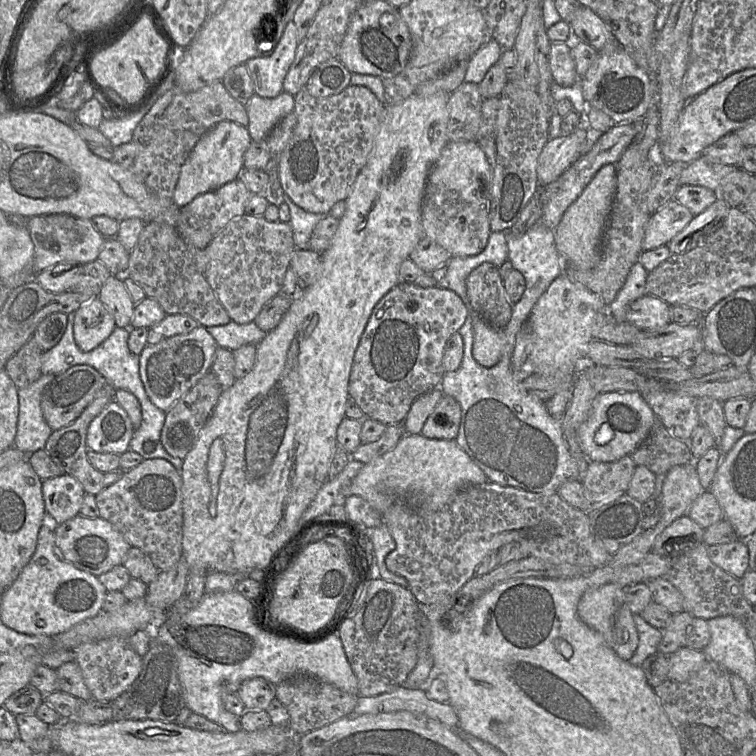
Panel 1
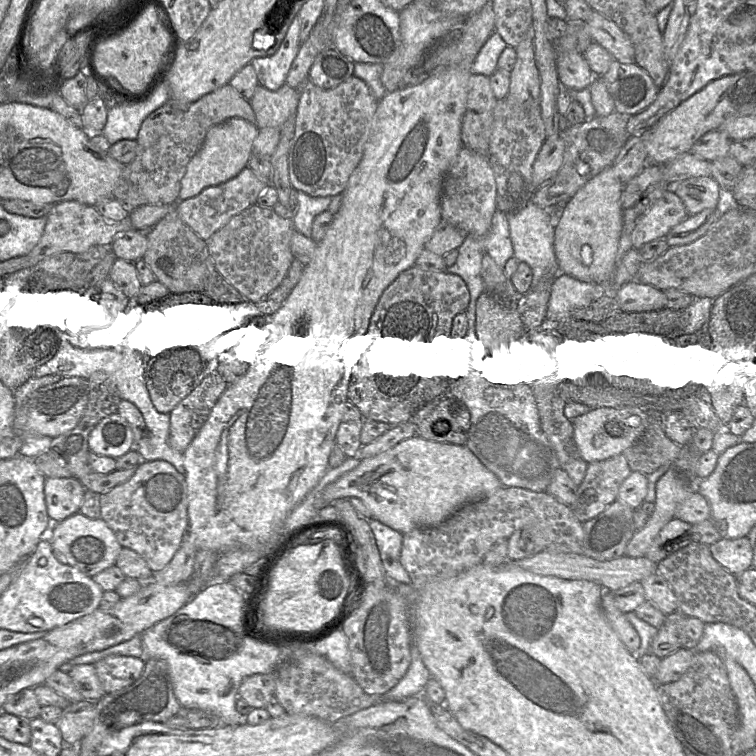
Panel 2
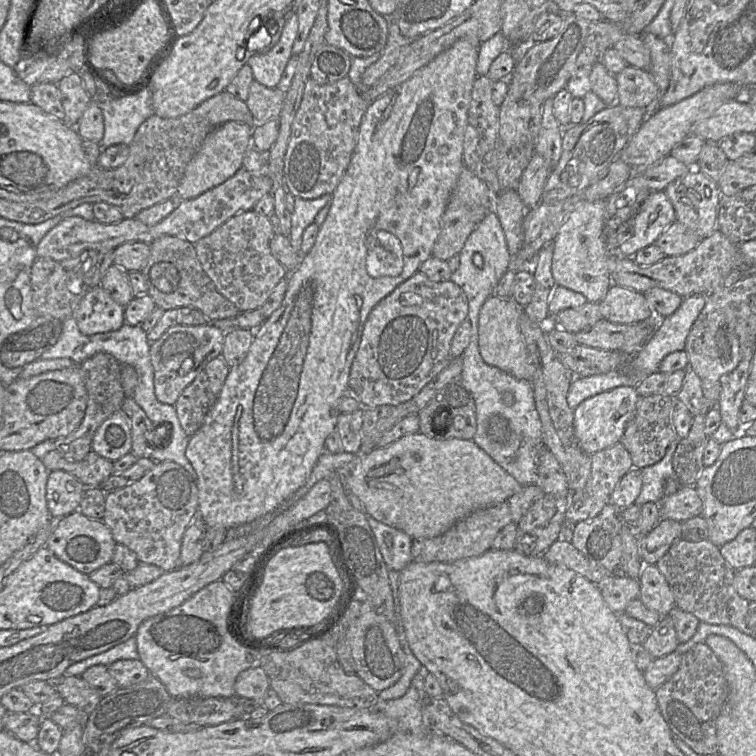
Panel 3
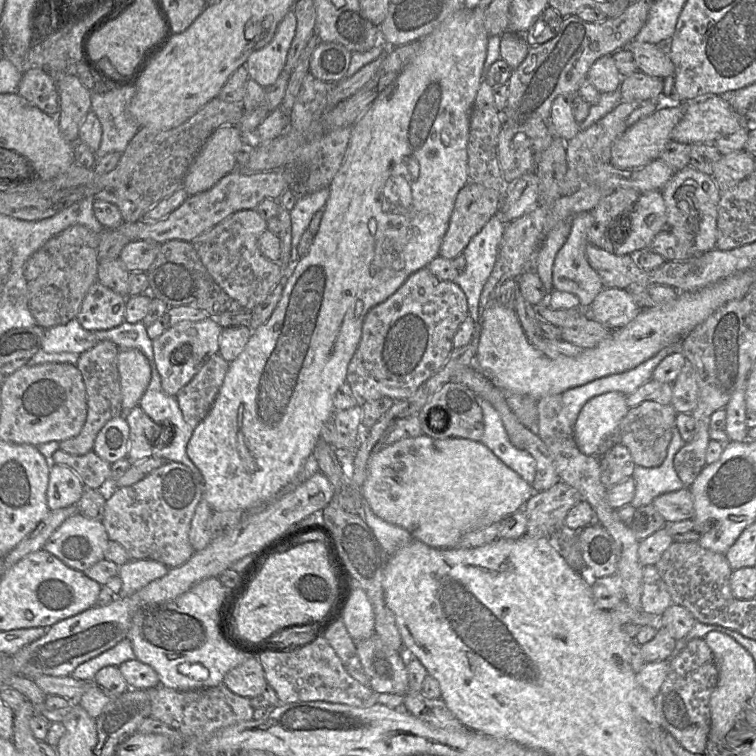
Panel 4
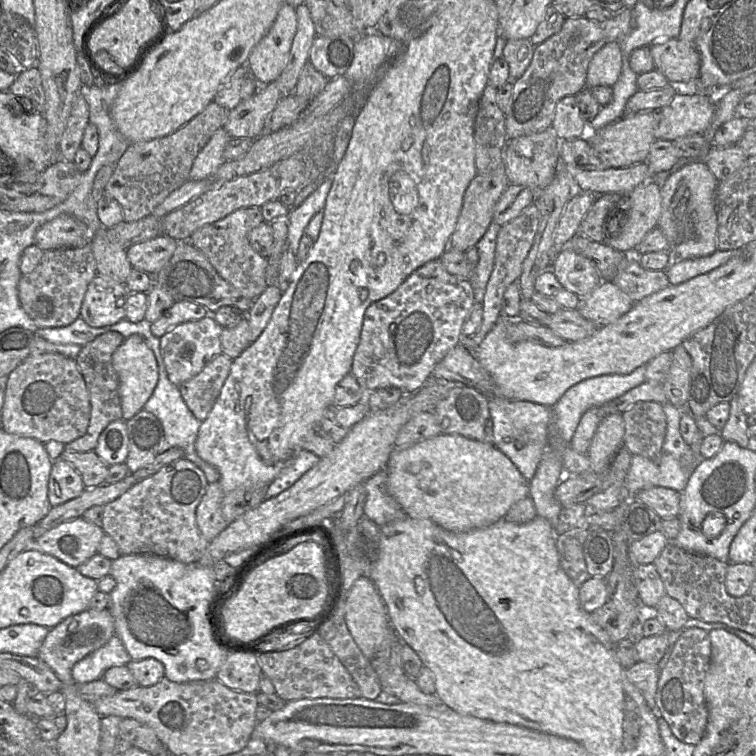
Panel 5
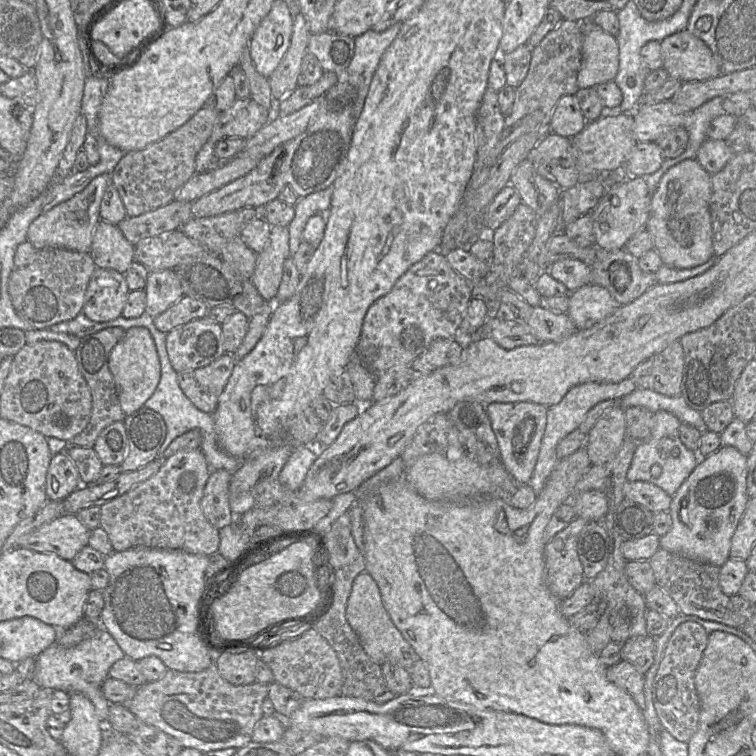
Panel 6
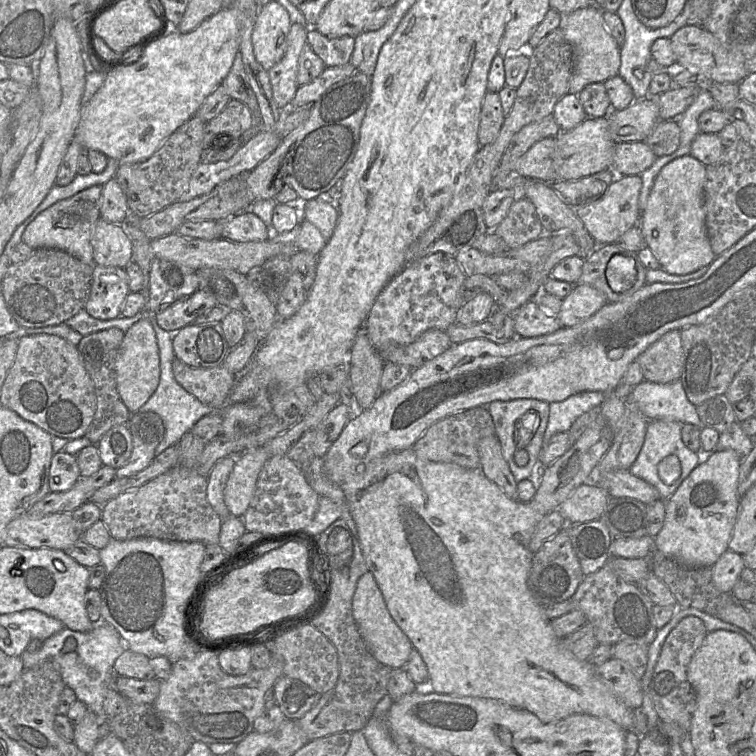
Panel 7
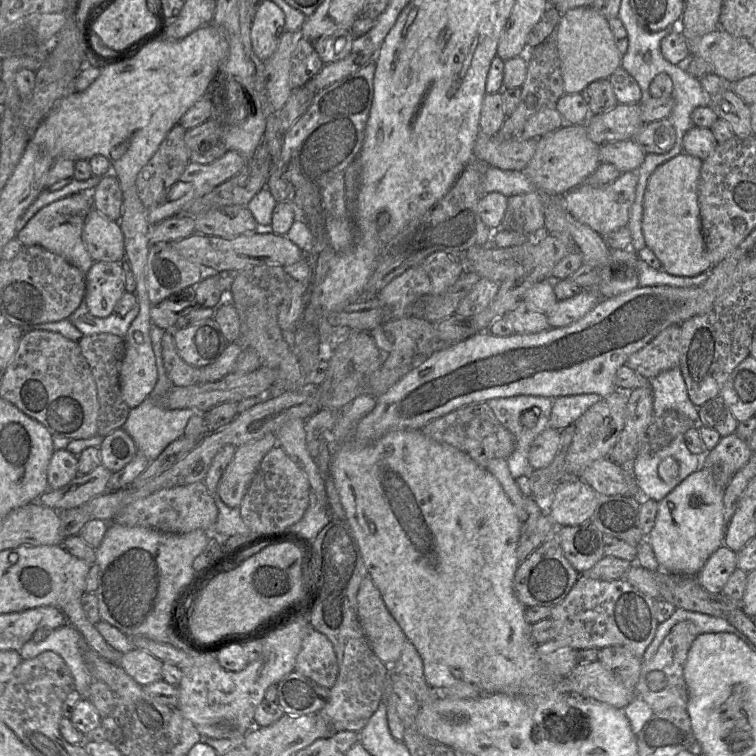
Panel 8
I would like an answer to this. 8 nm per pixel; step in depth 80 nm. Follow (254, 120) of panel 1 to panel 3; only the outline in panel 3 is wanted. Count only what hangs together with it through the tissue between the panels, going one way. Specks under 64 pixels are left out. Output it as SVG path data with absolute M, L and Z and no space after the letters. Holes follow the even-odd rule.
M253 80L249 87L249 96L245 101L256 123L278 119L286 93L277 87L267 88Z

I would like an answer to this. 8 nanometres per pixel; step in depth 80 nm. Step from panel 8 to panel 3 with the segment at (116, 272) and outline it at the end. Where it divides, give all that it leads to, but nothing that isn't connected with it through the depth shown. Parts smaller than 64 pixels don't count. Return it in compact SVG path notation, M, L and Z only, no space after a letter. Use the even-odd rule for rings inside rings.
M100 285L87 291L72 316L82 334L94 335L118 330L125 323L124 308Z

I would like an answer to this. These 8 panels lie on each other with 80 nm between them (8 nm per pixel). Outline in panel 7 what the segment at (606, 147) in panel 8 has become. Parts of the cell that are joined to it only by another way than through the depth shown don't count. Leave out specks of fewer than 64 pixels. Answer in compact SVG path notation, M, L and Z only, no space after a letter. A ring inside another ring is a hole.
M645 141L617 143L613 170L619 176L640 175L654 163L656 158Z

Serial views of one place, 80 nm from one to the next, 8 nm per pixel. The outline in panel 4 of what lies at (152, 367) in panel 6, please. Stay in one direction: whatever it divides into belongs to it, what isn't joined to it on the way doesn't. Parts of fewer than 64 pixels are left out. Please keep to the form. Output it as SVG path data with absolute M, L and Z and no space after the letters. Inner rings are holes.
M137 349L119 350L117 366L124 415L139 405L151 379L151 367L145 355Z

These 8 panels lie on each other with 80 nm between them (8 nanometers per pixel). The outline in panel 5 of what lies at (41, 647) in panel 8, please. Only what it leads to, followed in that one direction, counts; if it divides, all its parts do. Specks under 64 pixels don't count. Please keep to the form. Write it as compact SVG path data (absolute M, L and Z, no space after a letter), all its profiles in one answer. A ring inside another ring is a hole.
M113 635L102 647L78 661L71 675L76 684L88 683L102 679L109 668L127 665L131 660L122 641Z

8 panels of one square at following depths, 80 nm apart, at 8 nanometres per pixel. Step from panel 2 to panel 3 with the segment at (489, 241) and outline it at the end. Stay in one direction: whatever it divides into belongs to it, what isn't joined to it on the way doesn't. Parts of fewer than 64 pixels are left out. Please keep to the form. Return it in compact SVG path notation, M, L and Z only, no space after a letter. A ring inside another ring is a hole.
M494 209L489 210L485 218L471 232L458 255L460 260L459 267L456 271L452 272L449 280L457 284L466 295L468 301L467 319L473 324L472 338L477 338L481 306L489 296L495 295L495 288L503 274L507 271L510 261L506 238ZM476 253L480 254L483 258L483 265L481 267L476 267L473 262L473 257Z

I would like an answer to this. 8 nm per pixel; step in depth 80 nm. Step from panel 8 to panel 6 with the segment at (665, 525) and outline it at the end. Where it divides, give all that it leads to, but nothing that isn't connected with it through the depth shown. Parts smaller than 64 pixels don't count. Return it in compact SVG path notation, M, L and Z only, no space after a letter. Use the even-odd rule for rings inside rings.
M721 446L696 466L672 497L672 527L660 537L660 548L721 567L730 558L731 539L748 500L747 456L735 447Z

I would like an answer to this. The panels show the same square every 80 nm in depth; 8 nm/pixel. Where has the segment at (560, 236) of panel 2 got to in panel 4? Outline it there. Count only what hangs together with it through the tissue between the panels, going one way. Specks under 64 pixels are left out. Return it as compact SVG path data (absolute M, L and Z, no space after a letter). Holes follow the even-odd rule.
M591 211L581 212L571 219L571 231L556 254L552 267L554 290L569 292L579 297L581 308L588 308L604 288L600 276L592 268L586 256L586 246L589 243L587 233L593 222L594 217Z

